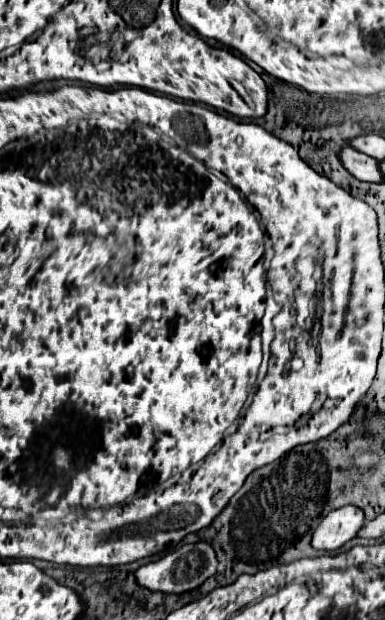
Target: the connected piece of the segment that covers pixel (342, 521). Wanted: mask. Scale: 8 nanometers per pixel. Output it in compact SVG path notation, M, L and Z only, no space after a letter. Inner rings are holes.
M342 506L330 512L312 536L312 546L316 550L334 552L340 550L348 540L352 540L364 526L364 514L356 506Z

